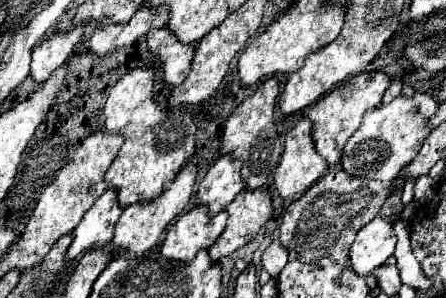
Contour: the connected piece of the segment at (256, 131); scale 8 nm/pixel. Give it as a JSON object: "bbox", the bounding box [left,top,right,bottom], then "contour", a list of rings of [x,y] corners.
{"bbox":[221,78,283,190],"contour":[[[277,78],[265,80],[249,98],[245,98],[233,110],[233,114],[229,116],[225,130],[223,130],[221,152],[229,154],[233,160],[243,162],[241,174],[243,174],[249,190],[265,186],[267,178],[277,168],[277,162],[279,162],[281,152],[283,152],[283,144],[279,140],[279,134],[275,128],[275,118],[273,118],[277,96],[279,96],[279,80]]]}

